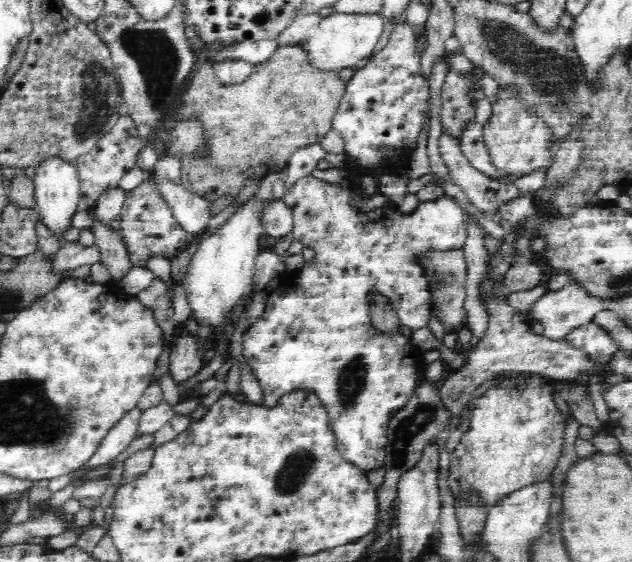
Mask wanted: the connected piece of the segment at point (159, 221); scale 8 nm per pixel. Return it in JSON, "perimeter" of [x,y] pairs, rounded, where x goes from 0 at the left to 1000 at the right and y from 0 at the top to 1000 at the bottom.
{"perimeter":[[[231,310],[222,331],[206,342],[199,340],[199,352],[193,367],[190,418],[203,440],[210,473],[231,475],[237,459],[272,459],[297,427],[297,415],[278,393],[264,356],[252,342],[242,313]]]}

